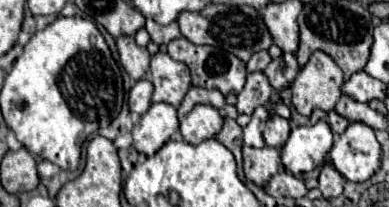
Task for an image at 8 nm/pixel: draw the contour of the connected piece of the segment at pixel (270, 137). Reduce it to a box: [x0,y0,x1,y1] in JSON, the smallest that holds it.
[264,115,290,149]

